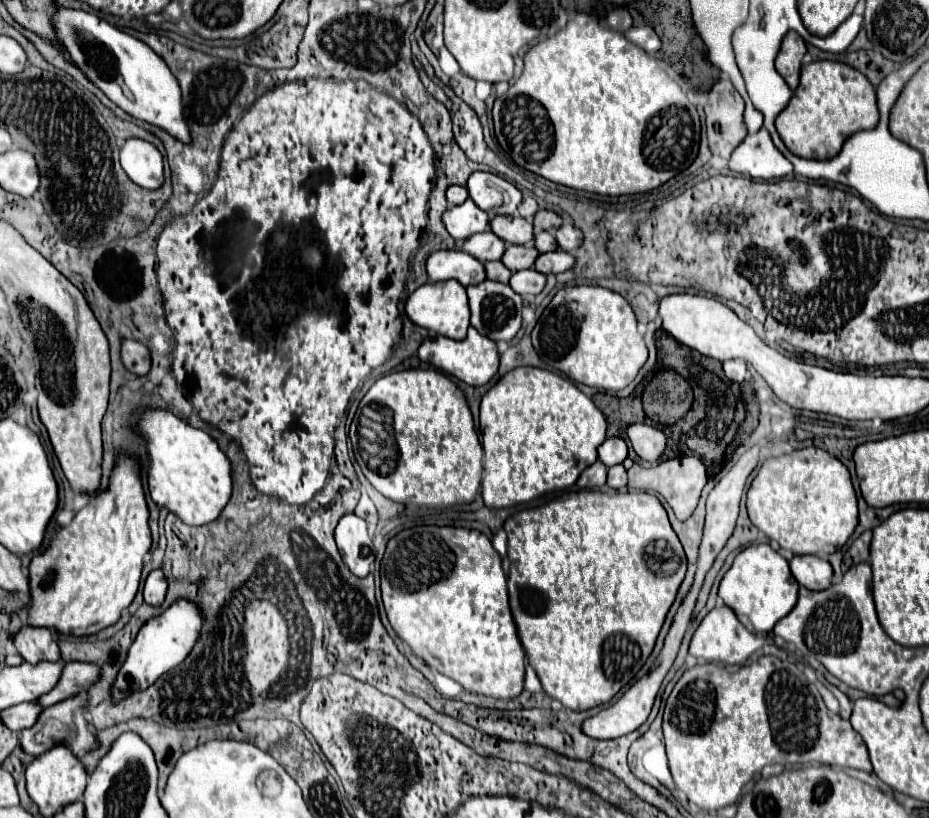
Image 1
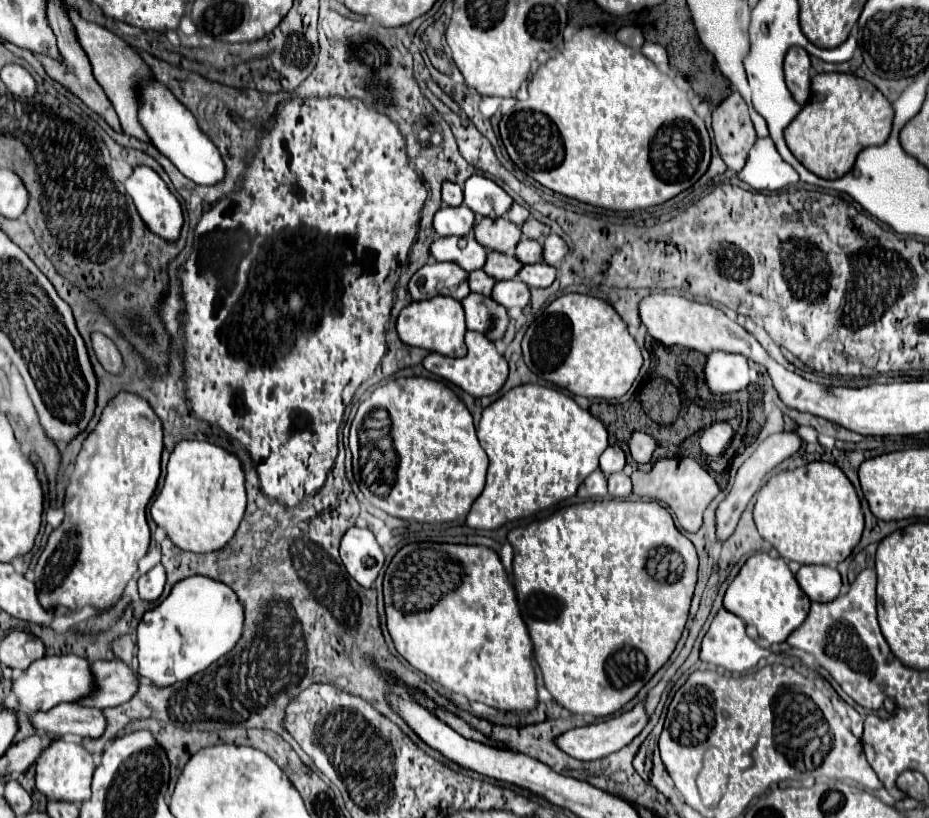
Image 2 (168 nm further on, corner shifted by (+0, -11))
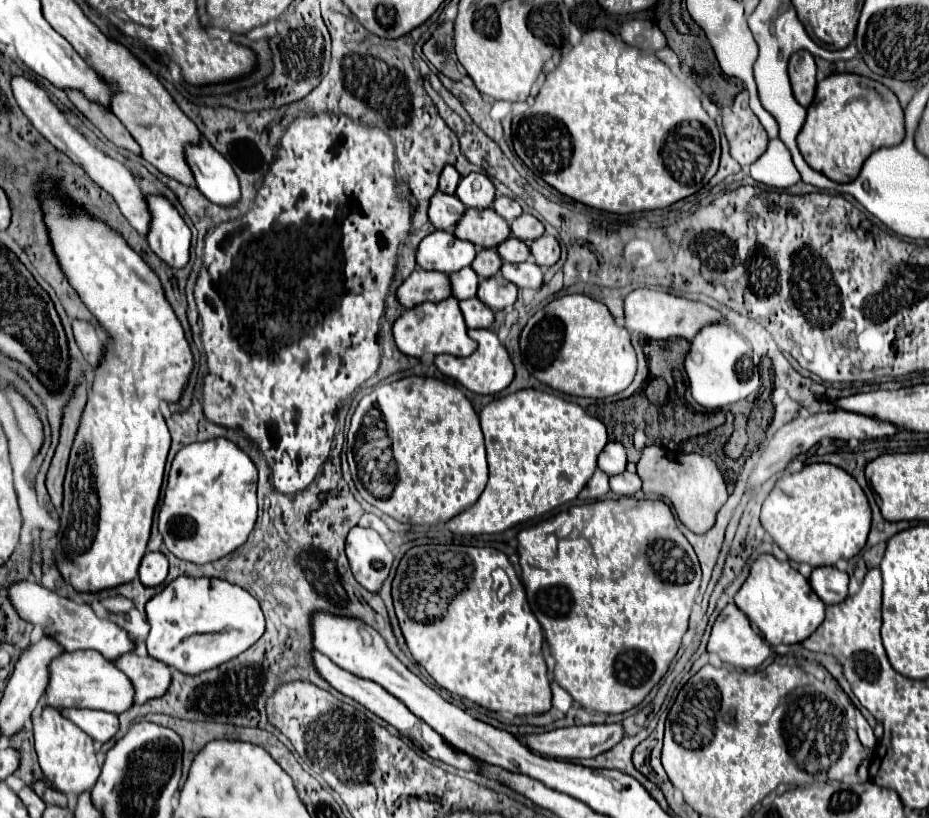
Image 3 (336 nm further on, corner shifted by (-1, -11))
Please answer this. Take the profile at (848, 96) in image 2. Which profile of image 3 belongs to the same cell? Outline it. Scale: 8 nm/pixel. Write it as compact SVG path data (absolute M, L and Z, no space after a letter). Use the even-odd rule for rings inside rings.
M830 74L816 88L816 98L808 108L806 122L798 134L798 148L810 168L822 172L834 182L852 182L874 150L900 144L904 140L904 132L904 110L888 86L860 74Z

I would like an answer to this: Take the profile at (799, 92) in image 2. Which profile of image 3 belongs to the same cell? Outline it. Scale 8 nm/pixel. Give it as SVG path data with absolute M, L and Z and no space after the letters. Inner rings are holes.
M798 50L796 54L792 54L788 74L790 74L790 82L792 82L792 90L794 90L796 100L808 108L812 104L814 90L816 90L814 56L808 50Z

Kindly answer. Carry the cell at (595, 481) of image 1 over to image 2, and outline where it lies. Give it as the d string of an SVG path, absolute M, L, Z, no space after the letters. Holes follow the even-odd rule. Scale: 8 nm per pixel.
M595 470L595 472L579 486L576 495L584 500L607 496L607 480L605 480L605 474L603 474L601 470Z

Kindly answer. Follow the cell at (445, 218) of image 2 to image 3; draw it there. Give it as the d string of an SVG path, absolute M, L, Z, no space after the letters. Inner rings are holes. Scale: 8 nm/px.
M438 190L430 198L428 216L430 216L430 222L436 226L436 230L452 230L456 222L462 218L464 210L466 210L464 204L456 196L450 196Z

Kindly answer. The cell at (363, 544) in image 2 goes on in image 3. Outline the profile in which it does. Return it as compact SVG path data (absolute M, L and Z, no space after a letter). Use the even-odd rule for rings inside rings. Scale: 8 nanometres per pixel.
M354 526L346 538L346 556L358 584L370 592L380 592L390 574L394 554L372 528Z

